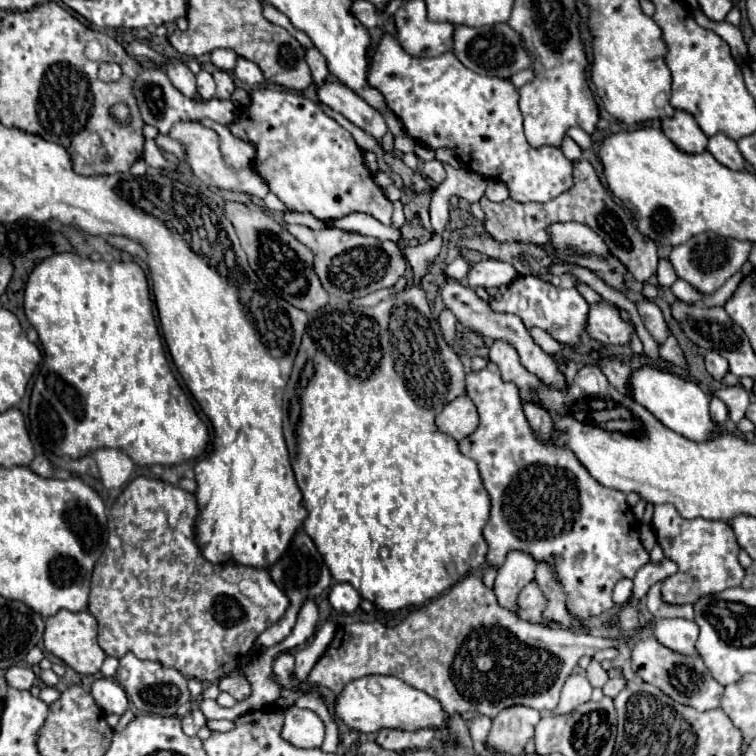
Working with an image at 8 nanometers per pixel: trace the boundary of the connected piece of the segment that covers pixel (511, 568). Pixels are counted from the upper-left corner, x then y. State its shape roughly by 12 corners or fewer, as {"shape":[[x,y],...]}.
{"shape":[[509,552],[497,570],[493,592],[509,612],[517,596],[533,580],[535,560]]}

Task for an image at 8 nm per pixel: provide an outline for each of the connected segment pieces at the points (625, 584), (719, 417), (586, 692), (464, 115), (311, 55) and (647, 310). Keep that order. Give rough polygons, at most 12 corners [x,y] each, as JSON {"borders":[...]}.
{"borders":[[[619,580],[613,588],[613,602],[625,604],[633,588],[631,580]],[[717,396],[711,398],[711,420],[723,424],[727,406]],[[571,674],[551,716],[571,714],[591,698],[591,684]],[[383,34],[369,84],[407,134],[549,202],[573,184],[529,146],[519,90]],[[317,48],[305,50],[313,82],[321,84],[329,74],[327,62]],[[655,302],[637,304],[645,328],[663,344],[667,340],[667,324]]]}

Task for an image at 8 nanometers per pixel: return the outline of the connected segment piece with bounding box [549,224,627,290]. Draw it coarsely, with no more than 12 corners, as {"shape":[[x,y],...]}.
{"shape":[[551,224],[555,260],[623,290],[625,266],[585,224]]}

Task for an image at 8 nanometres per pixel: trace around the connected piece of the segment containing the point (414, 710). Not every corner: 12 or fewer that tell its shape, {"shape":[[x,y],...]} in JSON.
{"shape":[[363,676],[335,710],[365,734],[447,730],[439,700],[395,676]]}

